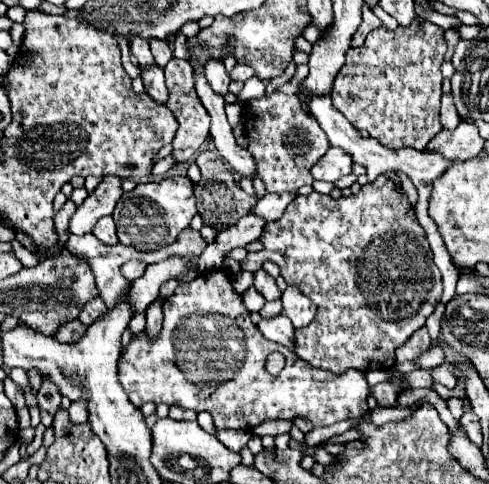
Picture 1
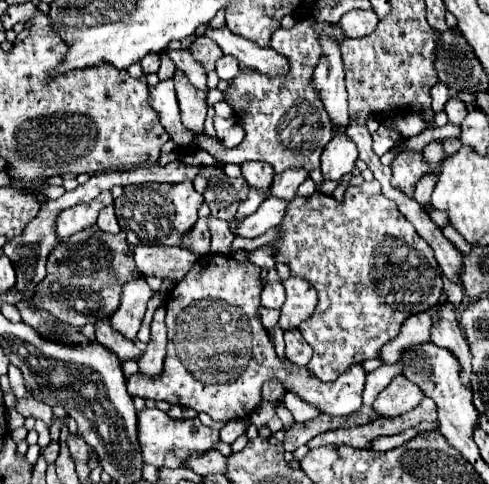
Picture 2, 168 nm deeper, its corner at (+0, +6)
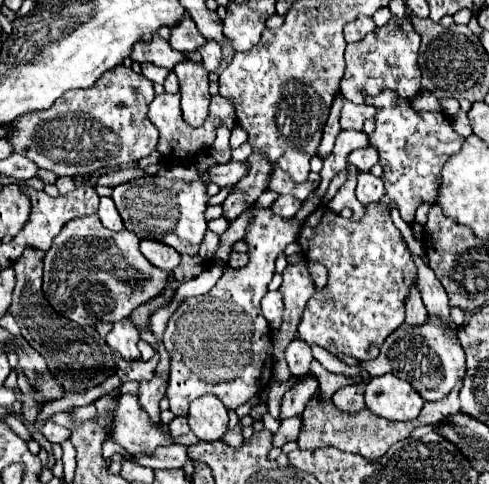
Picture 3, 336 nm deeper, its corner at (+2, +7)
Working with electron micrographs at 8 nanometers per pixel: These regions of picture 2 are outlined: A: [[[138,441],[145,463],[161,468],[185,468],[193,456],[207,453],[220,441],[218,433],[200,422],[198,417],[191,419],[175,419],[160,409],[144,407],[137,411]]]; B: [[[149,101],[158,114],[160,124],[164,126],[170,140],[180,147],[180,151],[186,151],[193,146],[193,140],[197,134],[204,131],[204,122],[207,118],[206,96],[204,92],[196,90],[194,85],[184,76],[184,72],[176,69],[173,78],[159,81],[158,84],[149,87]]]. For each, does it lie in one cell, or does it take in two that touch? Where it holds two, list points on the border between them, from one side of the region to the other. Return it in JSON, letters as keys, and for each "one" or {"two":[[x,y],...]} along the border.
{"A":"one","B":{"two":[[173,78],[180,122],[195,135]]}}

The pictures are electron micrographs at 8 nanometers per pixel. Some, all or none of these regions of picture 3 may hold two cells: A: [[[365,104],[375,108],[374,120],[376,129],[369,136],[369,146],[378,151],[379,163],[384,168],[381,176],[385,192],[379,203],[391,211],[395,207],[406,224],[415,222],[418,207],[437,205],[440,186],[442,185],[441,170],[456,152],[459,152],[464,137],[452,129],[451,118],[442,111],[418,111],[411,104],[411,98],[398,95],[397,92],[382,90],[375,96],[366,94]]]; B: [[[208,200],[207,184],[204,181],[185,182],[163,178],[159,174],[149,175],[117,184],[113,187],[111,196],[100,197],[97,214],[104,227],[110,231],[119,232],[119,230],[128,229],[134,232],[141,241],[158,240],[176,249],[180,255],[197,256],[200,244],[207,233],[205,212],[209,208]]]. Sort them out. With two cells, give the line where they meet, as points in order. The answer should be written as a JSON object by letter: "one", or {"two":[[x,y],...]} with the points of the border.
{"A":"one","B":{"two":[[111,196],[117,212],[125,228]]}}

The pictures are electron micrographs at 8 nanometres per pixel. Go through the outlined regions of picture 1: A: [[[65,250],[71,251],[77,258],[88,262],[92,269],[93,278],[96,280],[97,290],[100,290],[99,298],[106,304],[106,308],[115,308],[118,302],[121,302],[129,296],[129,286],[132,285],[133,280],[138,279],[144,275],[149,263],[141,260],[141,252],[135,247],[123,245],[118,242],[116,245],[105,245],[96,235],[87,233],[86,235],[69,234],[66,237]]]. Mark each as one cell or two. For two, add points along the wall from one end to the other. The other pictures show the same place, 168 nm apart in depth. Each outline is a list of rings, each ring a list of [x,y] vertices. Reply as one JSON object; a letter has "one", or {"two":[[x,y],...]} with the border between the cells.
{"A":{"two":[[139,259],[137,257],[131,258],[120,269],[123,276],[132,281]]}}

